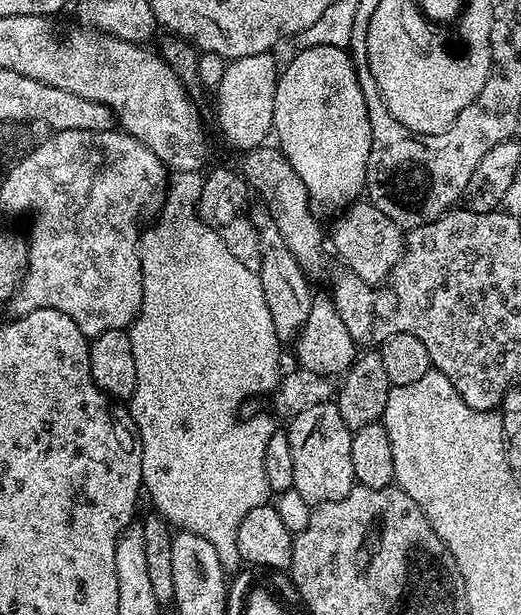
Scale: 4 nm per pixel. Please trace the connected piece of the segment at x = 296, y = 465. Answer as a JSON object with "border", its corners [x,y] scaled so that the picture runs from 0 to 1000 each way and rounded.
{"border":[[[647,655],[597,660],[555,685],[553,719],[560,725],[564,795],[597,823],[645,816],[683,792],[676,764],[679,702],[660,689]]]}

